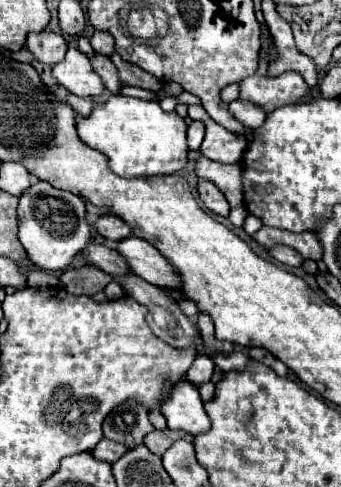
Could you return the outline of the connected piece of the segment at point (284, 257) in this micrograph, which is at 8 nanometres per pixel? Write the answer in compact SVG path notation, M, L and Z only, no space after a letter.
M275 244L273 248L269 248L269 254L279 260L281 264L287 264L287 266L301 266L303 264L303 256L297 254L297 250L285 246L285 244Z

